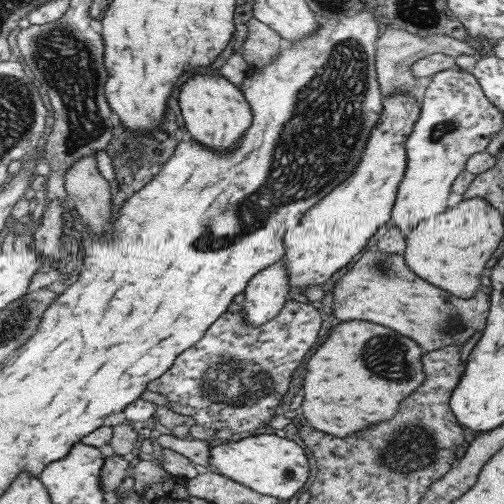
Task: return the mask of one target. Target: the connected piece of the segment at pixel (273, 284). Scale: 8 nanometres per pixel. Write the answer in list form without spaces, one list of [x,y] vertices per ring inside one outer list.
[[[284,258],[277,260],[273,264],[269,264],[267,268],[264,268],[261,272],[255,272],[255,276],[251,276],[251,280],[245,284],[243,289],[243,297],[245,297],[242,302],[243,309],[241,312],[247,320],[246,324],[251,327],[259,327],[266,324],[267,321],[272,320],[274,316],[277,316],[279,310],[285,305],[287,298],[289,297],[289,282],[287,280],[287,270],[285,270]]]

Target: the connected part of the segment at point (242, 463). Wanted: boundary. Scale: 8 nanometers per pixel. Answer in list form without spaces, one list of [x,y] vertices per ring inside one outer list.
[[[280,433],[248,435],[235,442],[212,443],[209,449],[209,468],[260,495],[287,500],[305,484],[309,464],[305,450]]]

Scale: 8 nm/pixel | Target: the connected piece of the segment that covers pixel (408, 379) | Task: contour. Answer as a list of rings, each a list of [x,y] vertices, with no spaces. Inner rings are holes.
[[[361,320],[341,321],[330,329],[327,340],[307,362],[307,374],[303,378],[303,404],[301,412],[311,428],[333,436],[349,436],[383,420],[389,420],[397,412],[403,396],[409,396],[425,380],[421,358],[423,350],[403,335],[383,328],[379,324]]]

